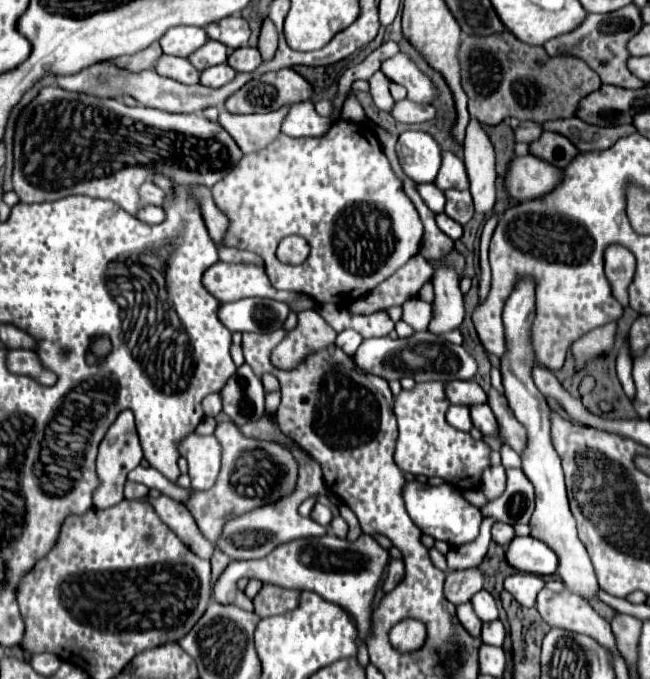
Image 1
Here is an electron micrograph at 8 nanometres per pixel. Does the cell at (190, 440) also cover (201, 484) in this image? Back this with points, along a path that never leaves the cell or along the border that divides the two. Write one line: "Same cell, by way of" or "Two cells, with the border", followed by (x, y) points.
Same cell, by way of (199, 462)

